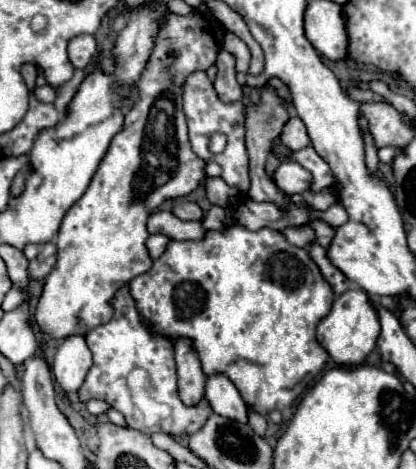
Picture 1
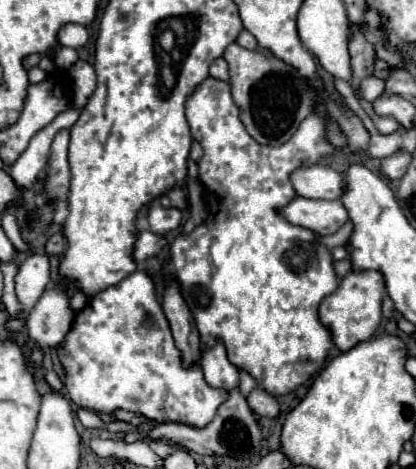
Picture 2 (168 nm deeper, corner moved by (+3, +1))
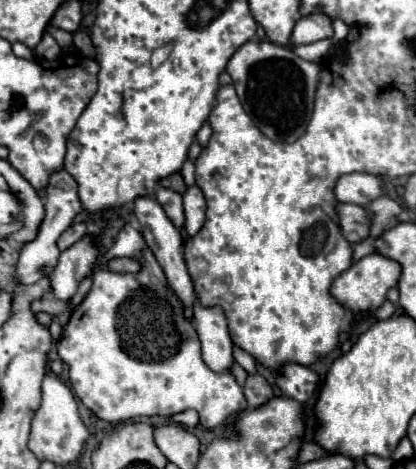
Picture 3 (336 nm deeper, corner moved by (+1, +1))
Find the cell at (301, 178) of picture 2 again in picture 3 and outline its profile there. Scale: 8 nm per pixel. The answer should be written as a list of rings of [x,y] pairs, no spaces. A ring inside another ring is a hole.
[[[352,172],[344,174],[336,180],[334,196],[338,202],[350,202],[350,204],[368,204],[374,198],[382,196],[382,184],[378,176]]]

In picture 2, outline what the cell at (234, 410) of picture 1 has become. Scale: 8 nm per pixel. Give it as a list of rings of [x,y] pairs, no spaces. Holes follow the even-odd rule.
[[[220,340],[210,348],[202,348],[200,366],[210,386],[224,390],[232,390],[238,386],[238,368],[228,360],[226,348]]]

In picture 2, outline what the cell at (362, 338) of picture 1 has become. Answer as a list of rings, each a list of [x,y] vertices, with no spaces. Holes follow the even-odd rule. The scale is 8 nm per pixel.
[[[350,270],[342,280],[336,292],[328,294],[320,304],[320,320],[330,328],[334,344],[340,351],[354,348],[358,342],[370,340],[382,320],[382,298],[386,294],[386,284],[382,272],[376,270]]]

